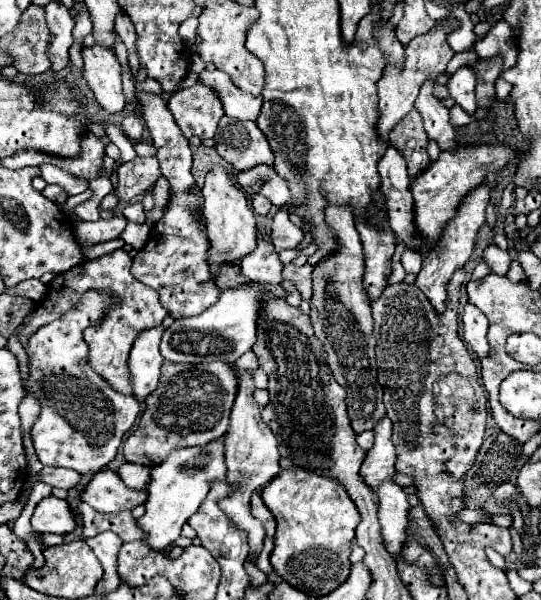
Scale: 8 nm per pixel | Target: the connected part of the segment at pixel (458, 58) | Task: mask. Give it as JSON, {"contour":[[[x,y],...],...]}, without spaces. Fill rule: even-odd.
{"contour":[[[474,48],[464,51],[464,52],[455,53],[453,58],[448,63],[447,69],[445,72],[448,78],[450,78],[454,74],[454,72],[456,72],[456,70],[458,70],[460,67],[463,67],[465,65],[473,66],[473,59],[474,59],[474,64],[475,64],[476,60],[478,59],[478,56]]]}

